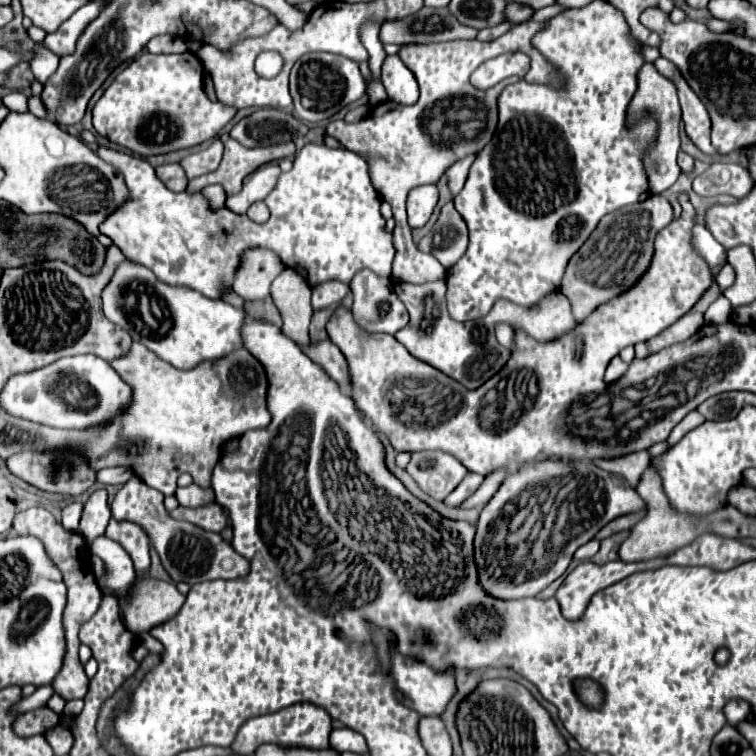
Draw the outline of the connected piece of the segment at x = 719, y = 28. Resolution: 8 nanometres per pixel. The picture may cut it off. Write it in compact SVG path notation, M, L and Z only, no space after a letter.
M712 18L712 20L708 20L706 25L710 30L714 30L714 32L730 32L730 30L734 30L734 28L738 28L740 26L740 22L726 22L726 20L718 20L718 18Z

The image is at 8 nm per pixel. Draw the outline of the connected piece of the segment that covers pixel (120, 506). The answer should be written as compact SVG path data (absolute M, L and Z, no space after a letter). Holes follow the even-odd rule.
M130 478L120 492L116 494L114 502L112 502L112 516L116 520L128 520L134 524L140 525L150 538L150 542L160 554L162 566L166 568L170 578L174 582L186 582L186 584L198 584L198 582L206 582L206 580L216 580L216 578L224 578L224 580L234 580L234 578L244 578L250 574L250 564L246 558L242 558L228 542L224 542L220 538L220 534L214 532L206 532L194 524L188 522L178 522L172 520L162 504L164 494L160 494L158 490L148 488L146 484L142 484L142 480L138 478ZM224 558L232 558L234 560L234 568L224 570L222 568L222 560Z

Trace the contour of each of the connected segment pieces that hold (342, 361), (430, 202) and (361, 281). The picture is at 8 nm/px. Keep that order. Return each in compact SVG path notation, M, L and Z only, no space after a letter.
M316 342L310 344L308 348L302 348L304 354L316 362L334 382L338 382L340 390L346 396L352 396L350 392L350 372L348 372L348 364L346 358L342 356L342 352L332 344L332 342Z
M434 184L414 188L408 194L408 202L406 202L410 228L422 228L430 220L436 204L438 204L438 188Z
M358 272L354 276L354 280L350 282L350 290L354 294L352 314L354 314L354 320L358 322L360 328L364 328L368 332L396 334L400 328L404 328L408 324L408 310L394 294L394 288L390 288L388 278L380 278L374 272Z

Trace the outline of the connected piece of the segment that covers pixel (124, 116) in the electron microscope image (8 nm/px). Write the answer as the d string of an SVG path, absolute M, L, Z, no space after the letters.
M144 52L138 58L134 58L114 78L114 82L106 88L102 98L96 102L96 106L92 110L94 130L100 136L106 136L108 140L112 140L136 154L142 154L142 156L168 154L174 150L198 146L198 144L214 138L236 114L236 108L224 106L222 102L212 102L204 92L202 80L204 80L204 68L194 52L160 54L160 56Z

